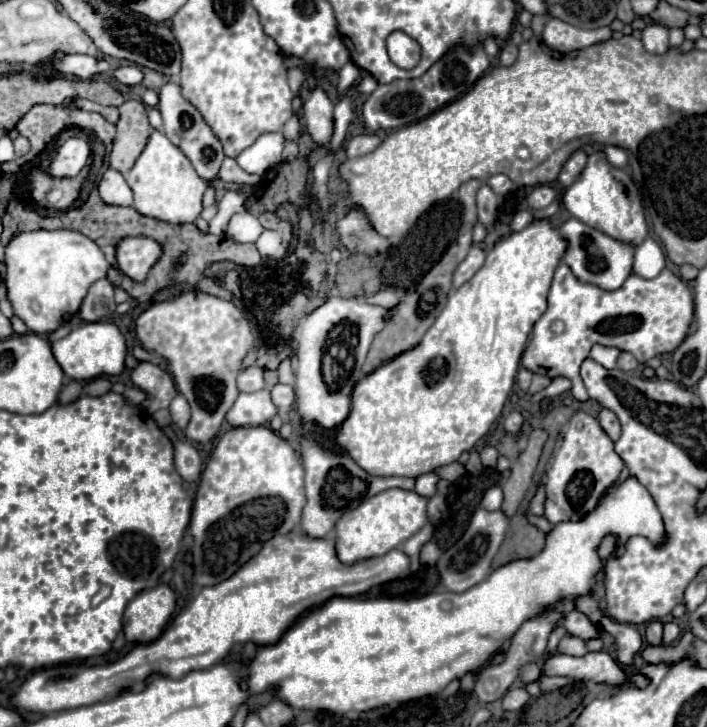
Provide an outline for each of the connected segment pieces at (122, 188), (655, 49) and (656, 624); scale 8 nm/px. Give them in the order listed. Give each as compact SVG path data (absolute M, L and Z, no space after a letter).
M108 169L102 175L98 183L98 193L100 193L100 199L108 205L120 205L120 207L132 205L132 191L124 181L124 177L114 169Z
M650 23L642 31L642 43L648 53L666 53L668 45L668 29L658 23Z
M650 621L650 623L648 623L644 641L646 641L648 645L654 645L654 647L662 645L662 623L660 623L660 621Z

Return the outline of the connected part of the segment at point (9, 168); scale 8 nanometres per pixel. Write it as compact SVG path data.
M34 105L34 107L18 121L18 125L16 125L16 129L20 131L20 135L24 135L24 137L30 139L32 149L30 149L28 155L16 159L18 165L2 165L2 171L4 171L6 175L18 175L18 173L20 173L20 167L22 167L24 163L32 161L34 155L38 155L60 131L70 129L70 127L78 127L78 129L84 129L84 127L100 127L100 129L102 129L102 135L100 135L100 137L102 137L102 143L112 143L112 137L114 137L114 125L108 123L108 121L104 121L104 117L98 115L98 113L88 113L88 111L82 111L82 109L78 109L78 107L64 107L64 105Z

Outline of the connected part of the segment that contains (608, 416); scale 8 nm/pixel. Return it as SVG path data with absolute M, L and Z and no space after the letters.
M602 409L600 415L598 415L598 421L600 421L600 427L608 433L608 437L612 441L618 441L618 437L620 437L620 421L618 421L618 417L610 409Z

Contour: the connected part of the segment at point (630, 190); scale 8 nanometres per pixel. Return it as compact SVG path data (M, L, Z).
M594 151L588 157L586 169L578 177L578 181L566 189L562 201L564 207L570 211L570 215L574 215L576 219L594 229L600 229L608 237L614 237L634 247L648 237L648 225L642 209L640 189L626 171L612 167L602 151Z

